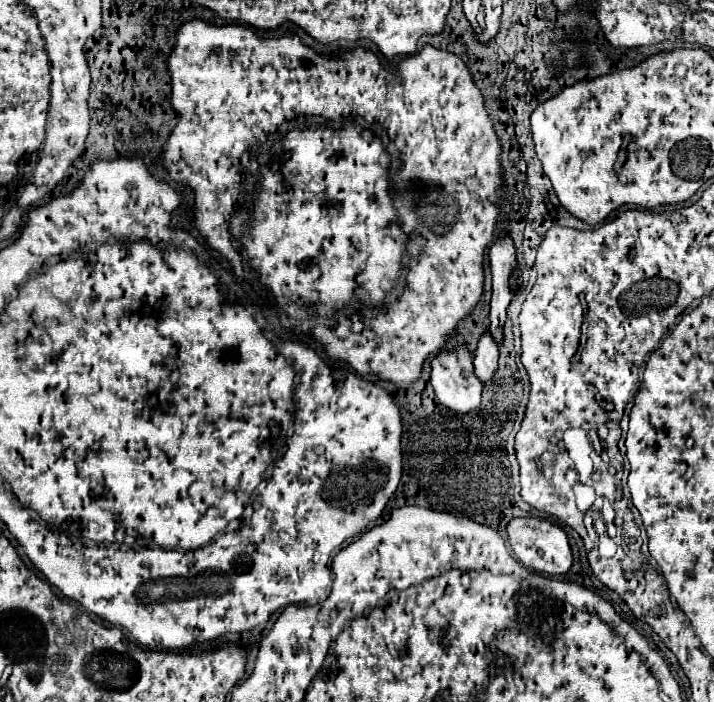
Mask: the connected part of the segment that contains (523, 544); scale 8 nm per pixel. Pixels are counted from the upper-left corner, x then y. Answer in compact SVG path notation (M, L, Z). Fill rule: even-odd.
M515 517L507 525L507 535L515 557L525 567L531 567L533 571L545 573L545 575L561 575L569 571L573 561L569 541L567 541L567 535L557 525L539 517Z

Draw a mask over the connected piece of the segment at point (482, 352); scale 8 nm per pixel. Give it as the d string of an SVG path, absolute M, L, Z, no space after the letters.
M485 333L479 341L473 365L475 365L475 375L479 377L481 383L487 383L493 379L497 371L497 359L499 359L499 345L491 339L489 333Z

